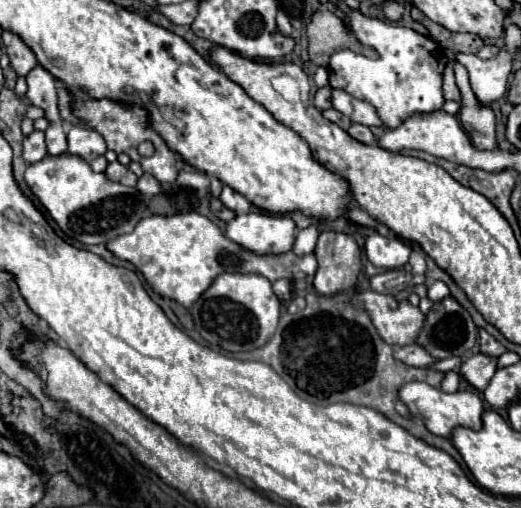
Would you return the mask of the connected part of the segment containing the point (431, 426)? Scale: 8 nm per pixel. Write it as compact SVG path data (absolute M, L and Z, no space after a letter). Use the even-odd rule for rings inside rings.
M410 381L404 383L398 389L398 397L400 401L408 407L408 411L416 417L416 411L422 415L424 425L428 427L430 433L438 435L438 437L450 437L450 431L454 427L480 427L482 425L482 411L484 411L484 403L478 395L468 393L468 391L456 391L456 393L444 393L428 383L422 381Z

